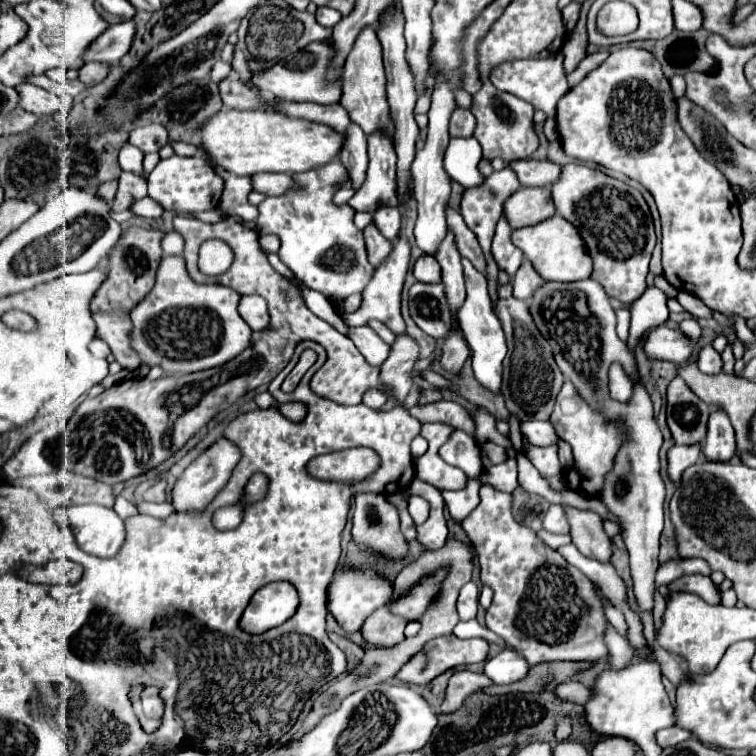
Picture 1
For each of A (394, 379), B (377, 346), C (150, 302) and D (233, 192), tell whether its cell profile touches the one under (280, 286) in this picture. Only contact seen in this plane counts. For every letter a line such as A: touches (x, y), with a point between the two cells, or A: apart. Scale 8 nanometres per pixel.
A: touches (378, 376)
B: touches (360, 352)
C: touches (211, 367)
D: touches (239, 218)

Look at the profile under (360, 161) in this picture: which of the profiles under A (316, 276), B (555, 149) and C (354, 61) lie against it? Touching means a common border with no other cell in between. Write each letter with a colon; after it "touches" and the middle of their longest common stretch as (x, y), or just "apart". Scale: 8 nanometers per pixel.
A: touches (344, 167)
B: apart
C: touches (361, 128)

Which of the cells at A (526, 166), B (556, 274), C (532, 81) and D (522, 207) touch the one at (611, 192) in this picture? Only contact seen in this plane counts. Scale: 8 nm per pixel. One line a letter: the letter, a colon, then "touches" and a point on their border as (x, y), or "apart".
A: touches (557, 177)
B: touches (581, 238)
C: apart
D: touches (551, 200)

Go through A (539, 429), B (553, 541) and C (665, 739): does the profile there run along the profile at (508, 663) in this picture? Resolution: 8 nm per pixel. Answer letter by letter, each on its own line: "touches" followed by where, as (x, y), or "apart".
A: apart
B: apart
C: apart

